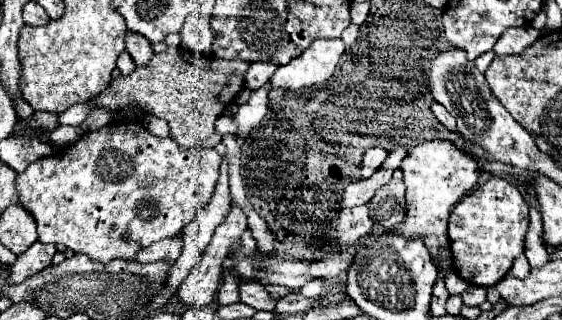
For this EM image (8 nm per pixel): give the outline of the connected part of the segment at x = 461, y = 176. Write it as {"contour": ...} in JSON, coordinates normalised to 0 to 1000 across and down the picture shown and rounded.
{"contour":[[[763,438],[763,444],[749,444],[728,469],[721,500],[714,506],[714,531],[721,550],[717,556],[721,581],[749,588],[749,613],[756,613],[756,625],[763,625],[763,644],[756,631],[749,638],[742,619],[731,619],[724,638],[721,694],[714,700],[714,713],[706,725],[717,738],[728,738],[728,744],[738,744],[738,738],[749,744],[760,763],[767,800],[774,800],[778,781],[799,769],[795,663],[802,663],[810,631],[817,631],[824,613],[842,600],[849,581],[845,488],[831,469],[820,469],[817,456],[810,456],[799,438]]]}

